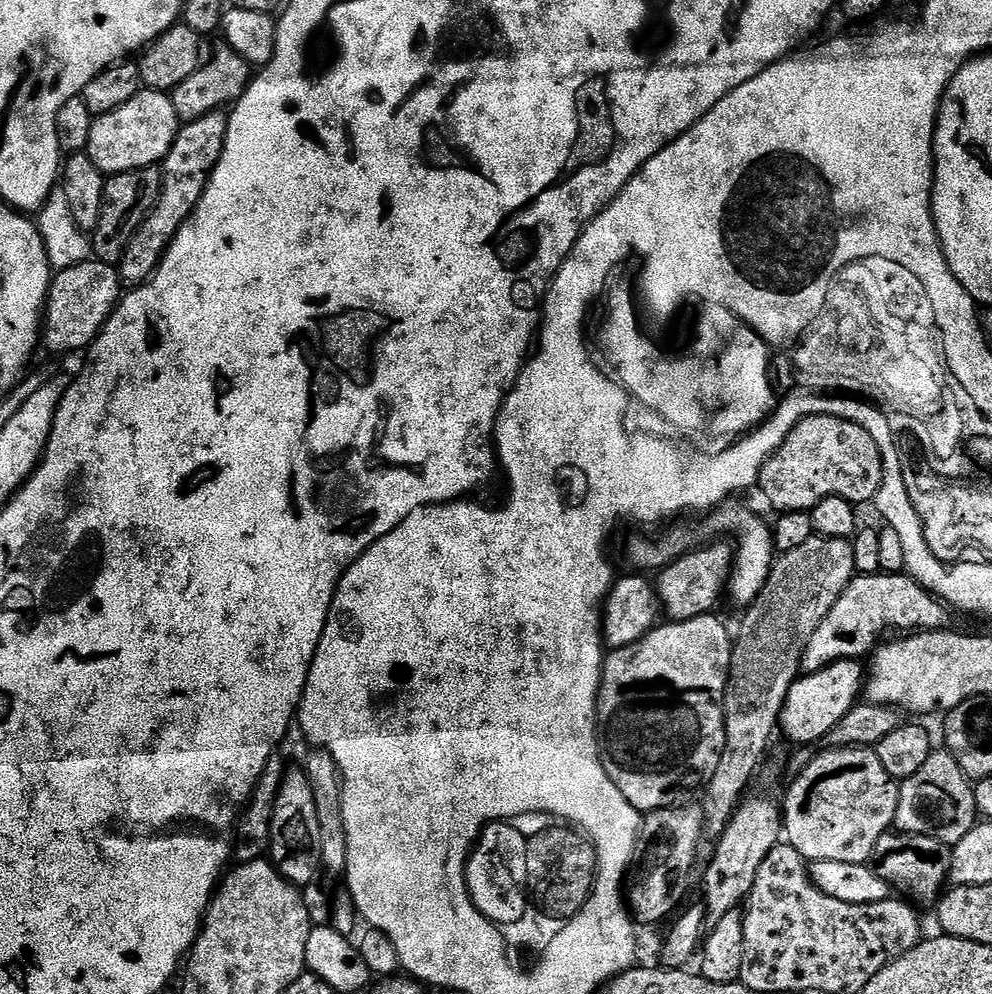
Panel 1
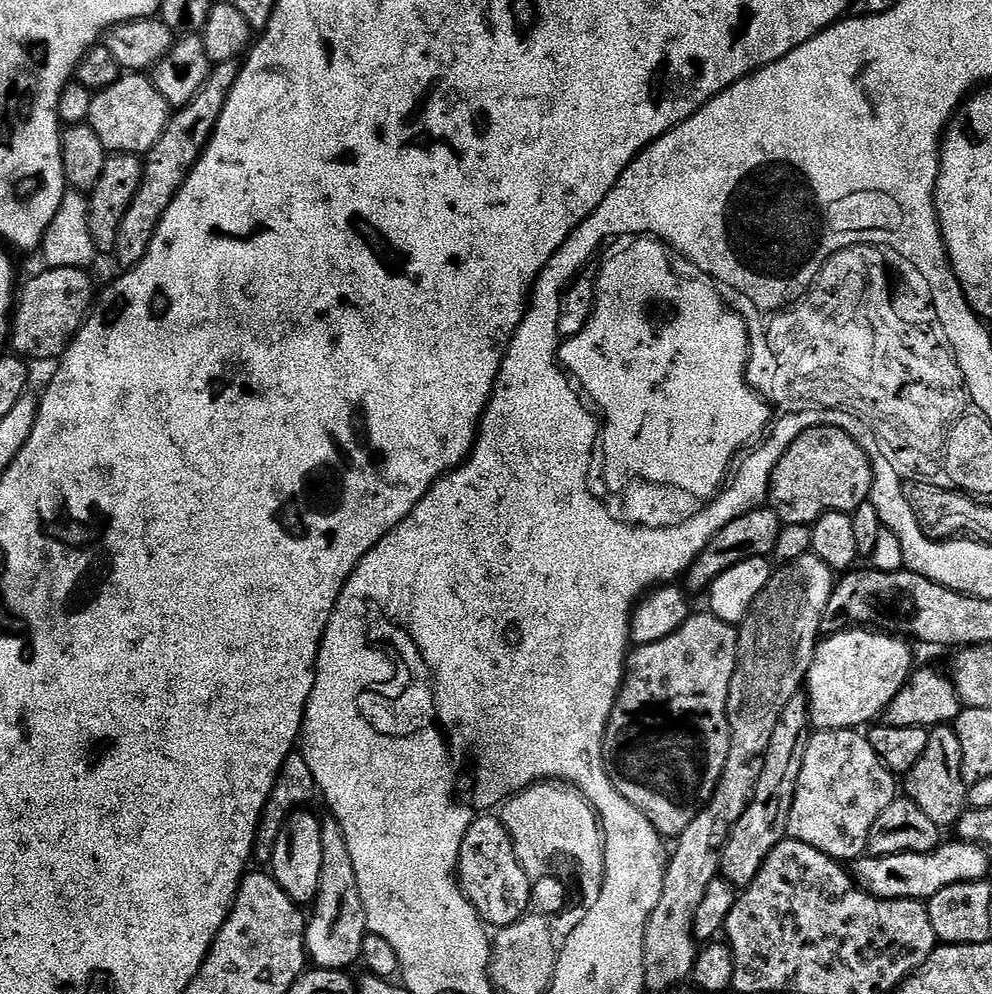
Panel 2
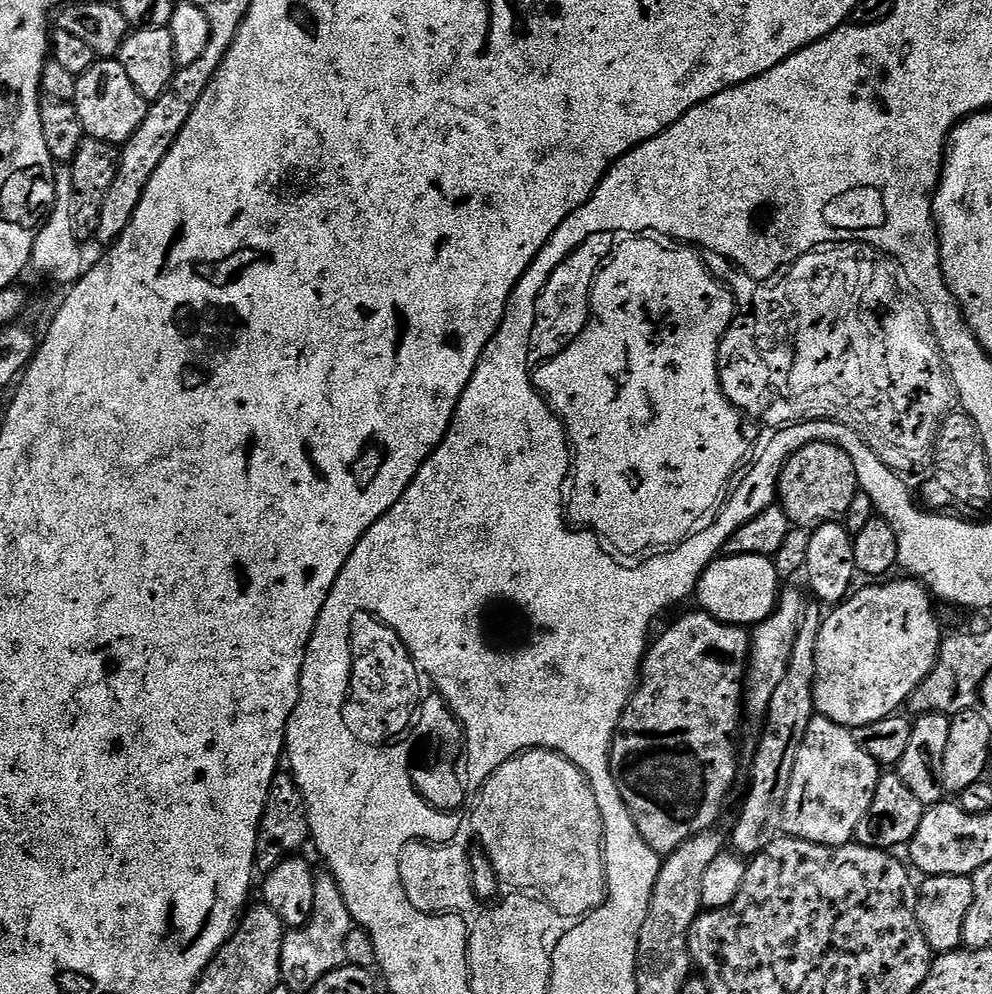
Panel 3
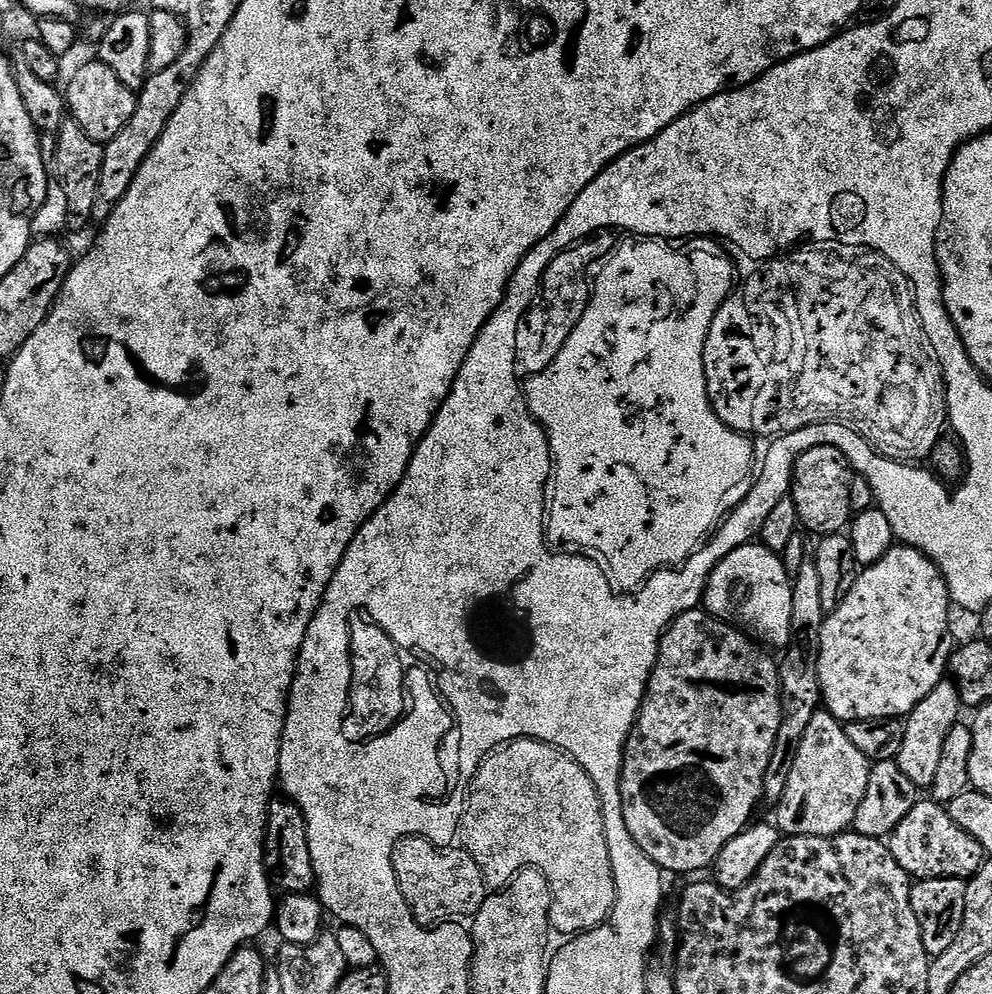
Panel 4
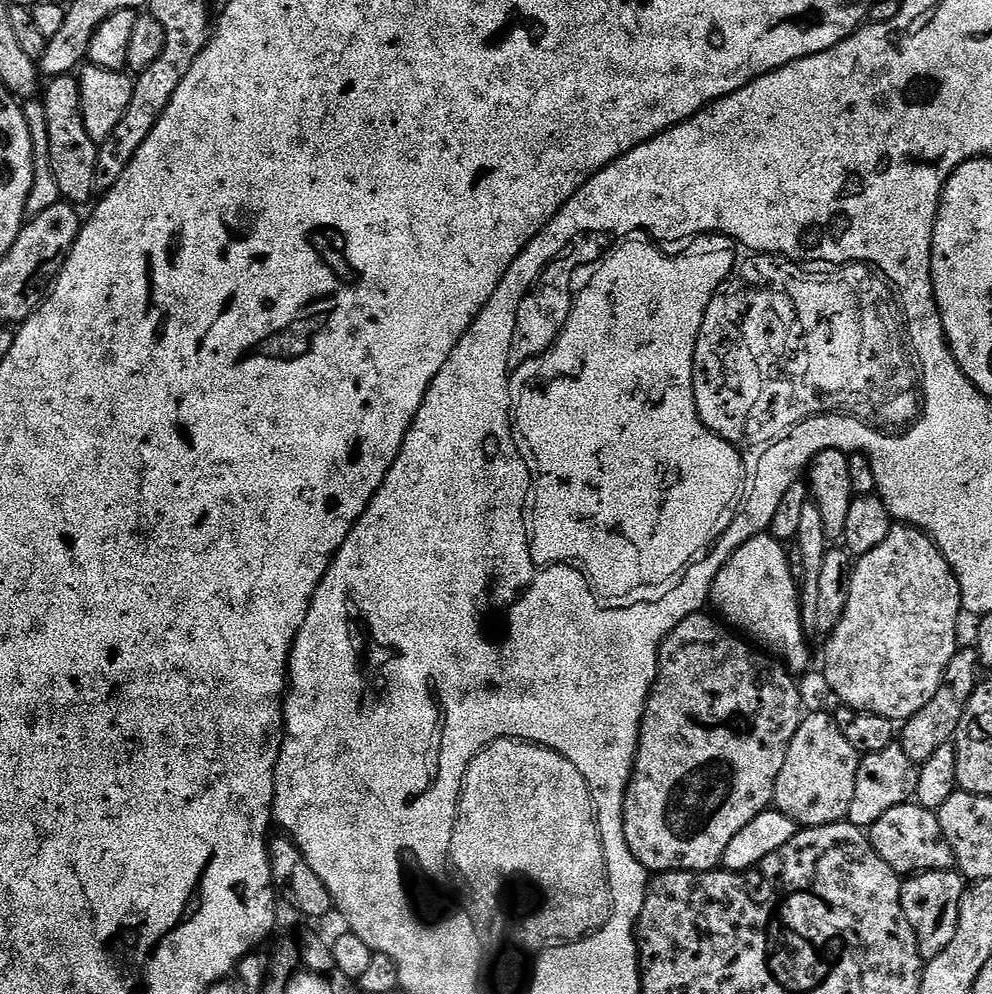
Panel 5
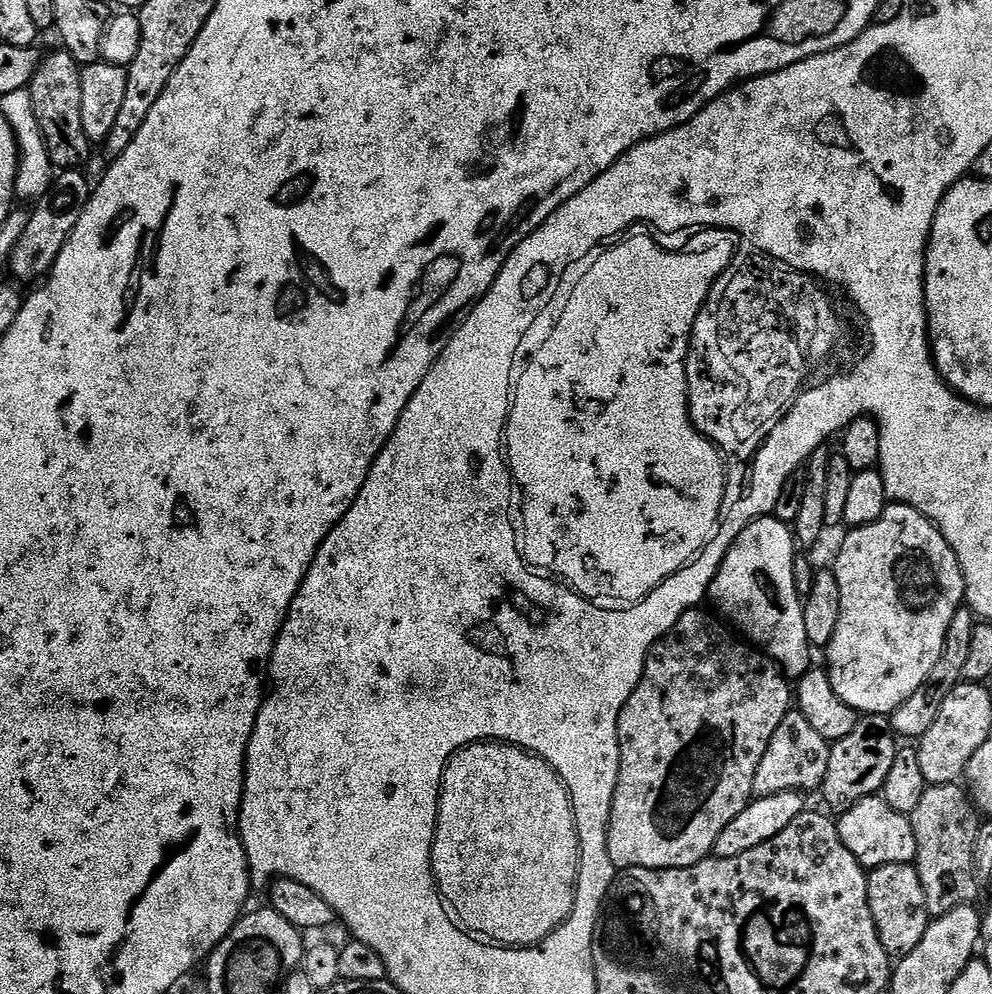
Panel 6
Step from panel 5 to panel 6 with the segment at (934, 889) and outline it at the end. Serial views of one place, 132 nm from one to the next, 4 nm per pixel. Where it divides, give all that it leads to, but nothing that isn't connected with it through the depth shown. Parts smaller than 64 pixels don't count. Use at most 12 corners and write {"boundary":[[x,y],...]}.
{"boundary":[[912,864],[868,872],[878,938],[893,958],[922,942],[930,917]]}

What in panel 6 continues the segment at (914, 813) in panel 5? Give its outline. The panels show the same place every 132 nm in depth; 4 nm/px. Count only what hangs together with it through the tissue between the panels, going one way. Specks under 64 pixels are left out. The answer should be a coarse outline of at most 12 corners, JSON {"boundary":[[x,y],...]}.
{"boundary":[[883,795],[839,813],[846,850],[866,870],[912,864],[918,842]]}

